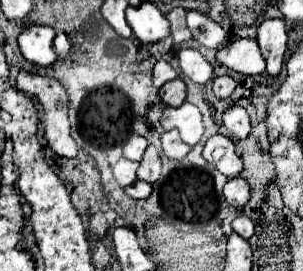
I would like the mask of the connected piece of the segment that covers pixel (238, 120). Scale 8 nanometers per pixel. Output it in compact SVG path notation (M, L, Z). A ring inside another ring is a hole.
M232 103L224 111L222 119L224 119L224 125L230 131L230 135L234 135L236 139L246 139L248 137L248 133L250 133L250 119L248 119L248 113L246 113L244 107Z

